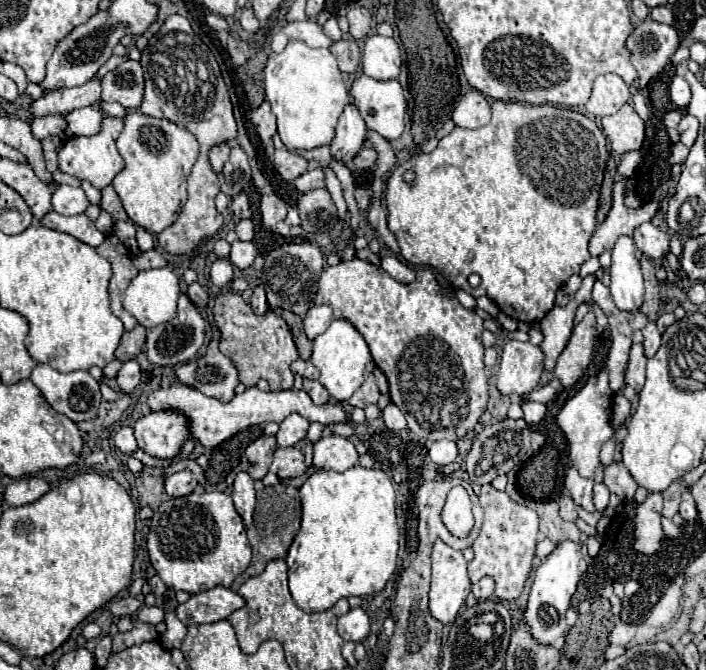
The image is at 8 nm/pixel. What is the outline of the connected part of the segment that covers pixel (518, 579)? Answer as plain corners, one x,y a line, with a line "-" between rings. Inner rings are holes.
490,484
482,486
480,506
484,510
484,524
480,536
472,544
474,560
468,562
468,576
472,582
484,576
494,578
494,596
500,602
512,602
520,598
532,570
532,560
538,542
538,514
522,504
512,502
506,492
498,492

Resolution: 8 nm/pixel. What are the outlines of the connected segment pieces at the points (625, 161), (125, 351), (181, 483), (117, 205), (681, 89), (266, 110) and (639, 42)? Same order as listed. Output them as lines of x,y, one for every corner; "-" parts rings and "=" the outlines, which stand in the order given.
640,151
626,152
626,154
622,154
622,158
620,158
618,172
624,177
633,177
642,161
643,155
=
136,326
132,328
130,332
124,332
122,340
120,340
120,346
116,348
116,358
120,362
128,362
128,360
134,360
142,348
144,348
144,342
146,342
146,328
144,326
=
184,470
184,472
176,472
172,476
166,476
166,492
168,496
172,498
180,498
180,496
186,496
194,490
194,476
192,472
=
106,186
102,190
102,200
100,200
100,208
106,210
114,220
128,220
124,208
122,208
122,202
116,194
116,190
112,186
=
674,76
670,84
670,100
680,108
686,108
690,104
690,84
684,76
=
262,102
262,106
252,112
252,124
256,126
256,132
262,138
264,146
270,146
272,136
276,134
276,118
274,118
268,102
=
646,18
634,28
626,44
632,52
632,64
638,70
640,84
646,86
670,62
670,56
680,46
680,38
672,26

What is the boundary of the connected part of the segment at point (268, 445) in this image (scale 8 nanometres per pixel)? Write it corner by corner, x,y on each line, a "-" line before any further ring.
260,436
246,448
246,458
250,462
250,476
254,480
262,480
272,464
272,454
276,450
274,436

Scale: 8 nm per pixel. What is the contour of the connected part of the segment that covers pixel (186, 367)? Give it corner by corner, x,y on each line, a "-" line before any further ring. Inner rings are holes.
212,340
206,354
198,360
178,366
176,376
182,384
218,398
220,402
230,402
236,396
236,386
240,384
238,370
234,368
234,362
220,352
218,340

